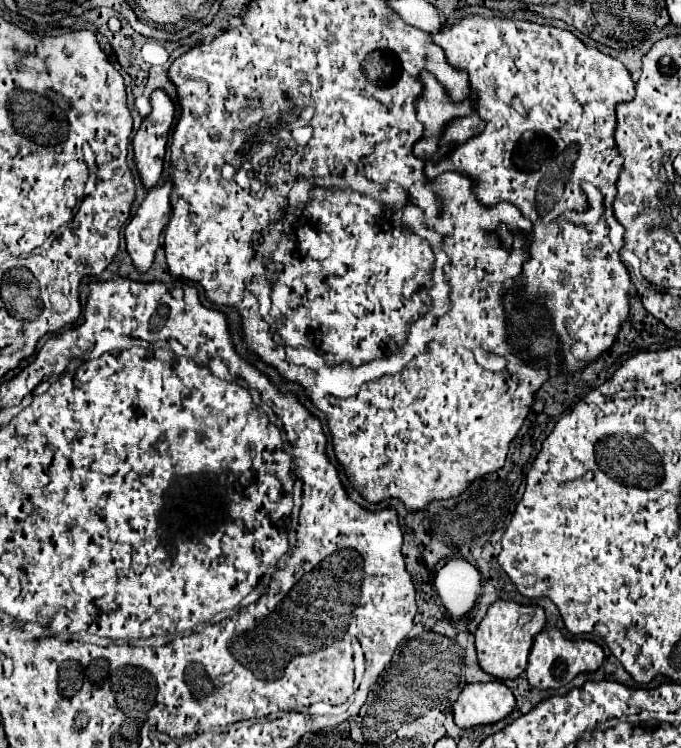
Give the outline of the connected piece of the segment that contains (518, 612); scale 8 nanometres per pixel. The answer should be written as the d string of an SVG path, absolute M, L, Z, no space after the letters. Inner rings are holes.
M497 600L495 604L491 604L475 632L475 650L481 670L499 680L519 678L525 672L533 638L543 628L545 628L545 612L541 606L521 606L507 600Z

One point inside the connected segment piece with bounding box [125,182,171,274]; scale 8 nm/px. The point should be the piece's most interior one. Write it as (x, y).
(142, 234)

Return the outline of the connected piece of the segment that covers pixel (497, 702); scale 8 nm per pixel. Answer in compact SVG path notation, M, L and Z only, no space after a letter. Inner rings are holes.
M501 682L469 684L459 694L453 720L459 728L477 728L497 724L515 708L513 692Z

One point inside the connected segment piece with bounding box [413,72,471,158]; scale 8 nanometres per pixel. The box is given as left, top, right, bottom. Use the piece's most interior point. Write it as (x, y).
(434, 108)

